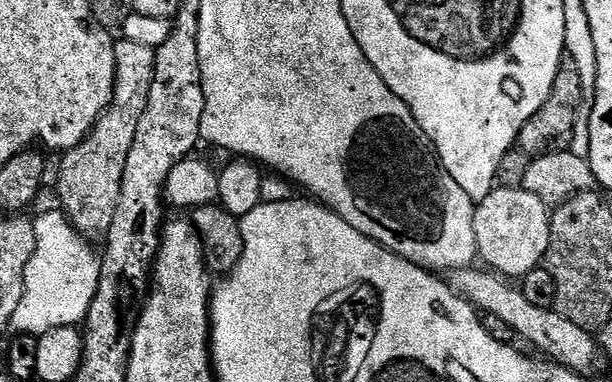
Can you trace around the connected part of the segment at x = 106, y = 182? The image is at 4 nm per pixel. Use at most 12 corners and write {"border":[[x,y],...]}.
{"border":[[117,45],[106,112],[61,157],[58,200],[87,242],[112,226],[155,49]]}

